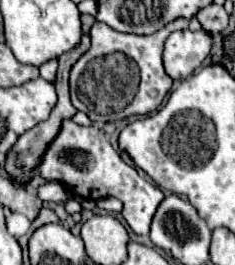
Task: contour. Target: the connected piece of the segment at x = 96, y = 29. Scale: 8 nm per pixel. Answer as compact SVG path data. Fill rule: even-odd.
M177 17L151 35L135 35L119 33L109 25L95 21L91 27L89 51L83 53L71 67L71 101L75 109L101 121L145 115L159 109L163 97L173 85L173 81L165 75L161 63L163 41L171 31L187 29L187 25L189 21L185 17Z

